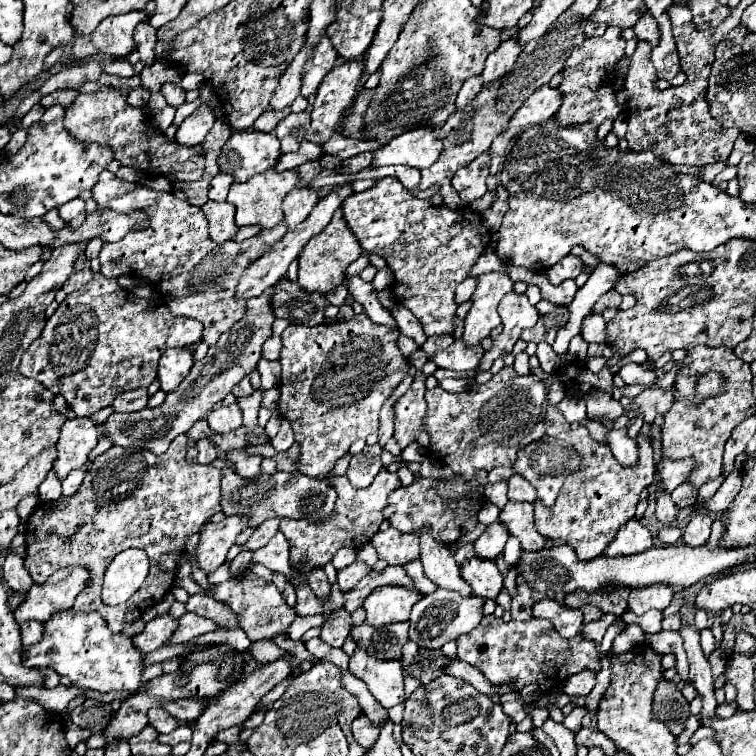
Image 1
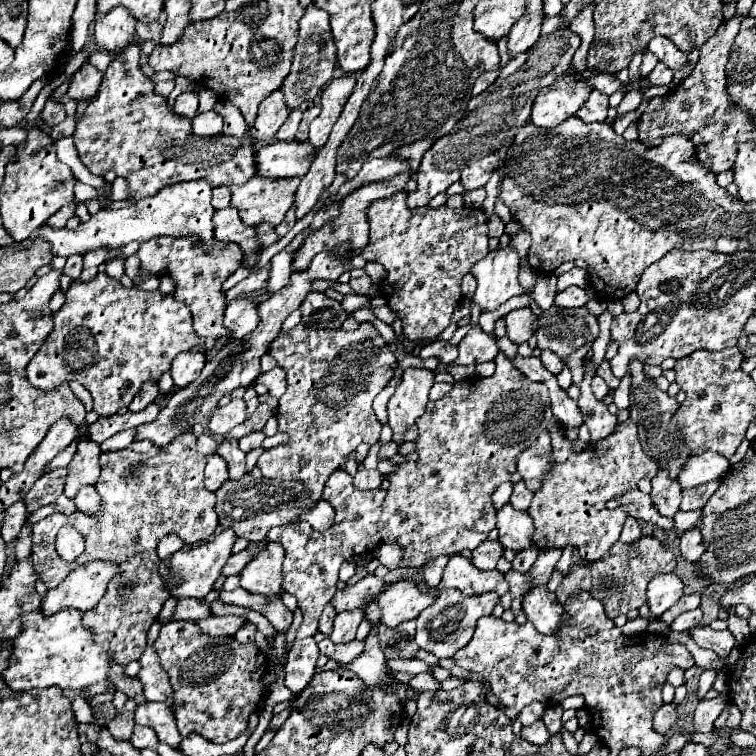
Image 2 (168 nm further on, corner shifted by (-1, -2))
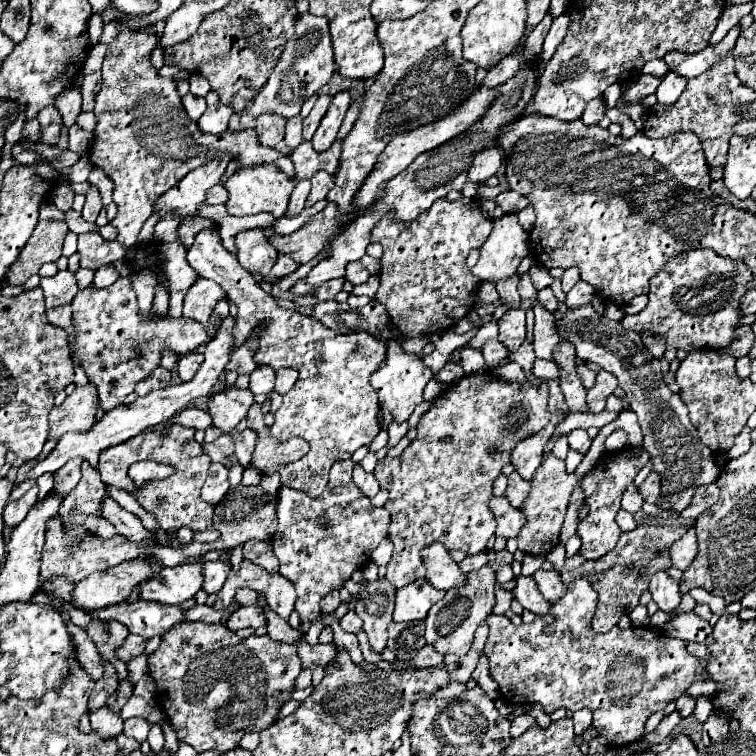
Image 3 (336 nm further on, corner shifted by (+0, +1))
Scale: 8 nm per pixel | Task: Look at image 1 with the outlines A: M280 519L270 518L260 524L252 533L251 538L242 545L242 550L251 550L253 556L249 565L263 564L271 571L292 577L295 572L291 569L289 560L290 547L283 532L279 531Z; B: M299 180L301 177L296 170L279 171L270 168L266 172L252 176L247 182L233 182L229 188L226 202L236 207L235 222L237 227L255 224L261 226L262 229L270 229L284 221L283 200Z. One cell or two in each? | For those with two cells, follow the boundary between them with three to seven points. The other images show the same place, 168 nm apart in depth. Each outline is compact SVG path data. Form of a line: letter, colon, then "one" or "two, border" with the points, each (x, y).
A: two, border (278, 531), (265, 545), (253, 552)
B: one

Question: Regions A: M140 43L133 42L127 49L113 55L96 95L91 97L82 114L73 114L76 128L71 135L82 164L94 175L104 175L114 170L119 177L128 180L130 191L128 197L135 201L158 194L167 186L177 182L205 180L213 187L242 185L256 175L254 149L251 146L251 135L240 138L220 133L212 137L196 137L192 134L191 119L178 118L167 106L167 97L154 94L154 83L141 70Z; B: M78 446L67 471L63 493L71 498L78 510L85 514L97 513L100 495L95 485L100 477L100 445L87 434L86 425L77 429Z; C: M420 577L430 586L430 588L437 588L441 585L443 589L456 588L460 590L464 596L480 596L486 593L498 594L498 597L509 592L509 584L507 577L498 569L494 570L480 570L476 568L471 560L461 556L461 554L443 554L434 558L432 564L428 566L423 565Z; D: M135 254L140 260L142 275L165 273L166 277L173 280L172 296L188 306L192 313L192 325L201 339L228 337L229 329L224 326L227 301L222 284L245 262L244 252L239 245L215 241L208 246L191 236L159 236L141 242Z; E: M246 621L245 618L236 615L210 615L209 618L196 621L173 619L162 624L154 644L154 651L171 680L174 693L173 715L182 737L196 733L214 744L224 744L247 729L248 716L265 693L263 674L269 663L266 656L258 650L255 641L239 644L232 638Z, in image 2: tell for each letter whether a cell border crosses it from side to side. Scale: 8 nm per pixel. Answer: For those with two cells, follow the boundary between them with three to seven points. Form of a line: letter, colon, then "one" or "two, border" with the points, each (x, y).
A: one
B: two, border (94, 485), (82, 485), (72, 498)
C: two, border (449, 555), (449, 559), (443, 568), (440, 584)
D: one
E: two, border (195, 621), (195, 624), (202, 633), (213, 636), (229, 635), (231, 637)

